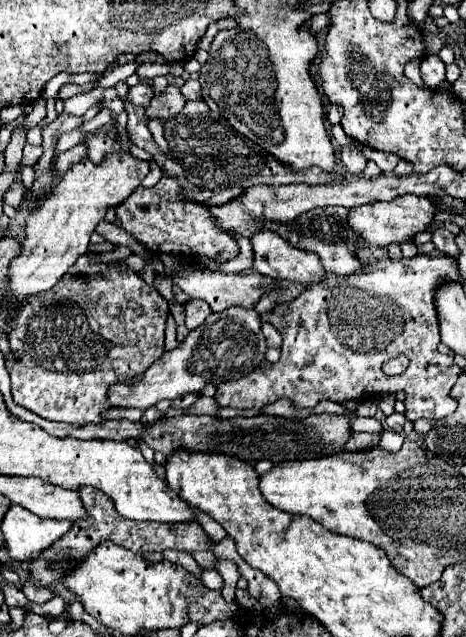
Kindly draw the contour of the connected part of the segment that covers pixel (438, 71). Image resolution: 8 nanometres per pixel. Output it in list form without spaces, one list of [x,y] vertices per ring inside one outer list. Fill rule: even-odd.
[[[426,56],[420,64],[420,76],[428,88],[440,88],[446,80],[446,66],[438,56]]]

